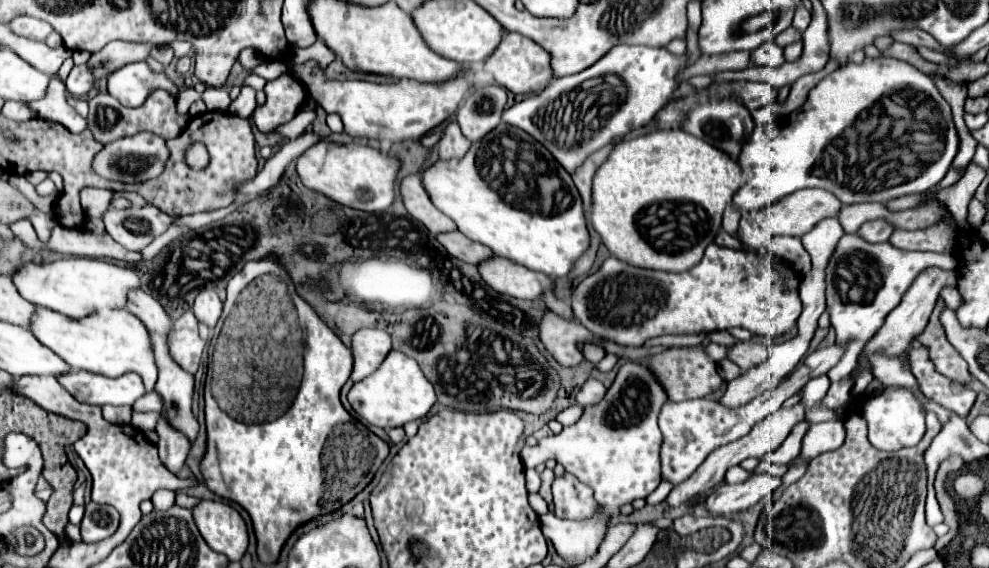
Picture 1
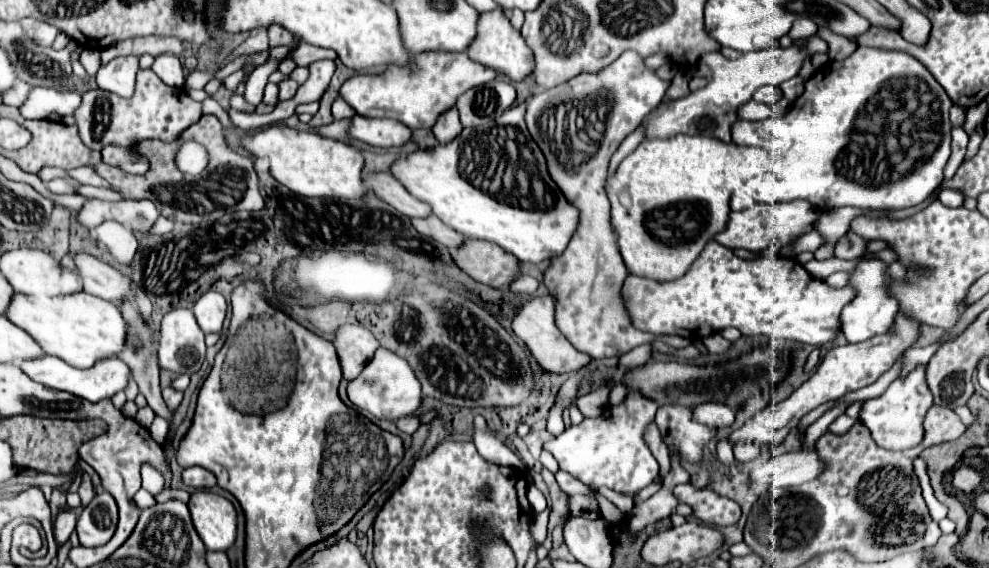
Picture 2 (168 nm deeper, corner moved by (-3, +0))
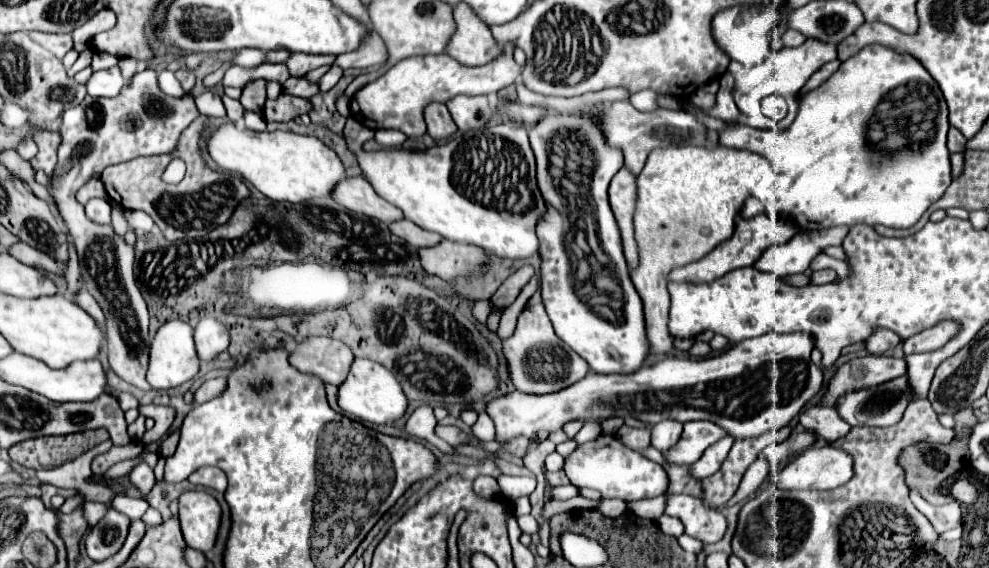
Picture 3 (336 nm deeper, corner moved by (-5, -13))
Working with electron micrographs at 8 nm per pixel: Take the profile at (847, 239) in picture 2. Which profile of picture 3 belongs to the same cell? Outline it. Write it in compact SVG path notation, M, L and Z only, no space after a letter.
M825 268L825 270L811 274L811 284L829 284L833 280L835 280L835 270L831 270L831 268Z

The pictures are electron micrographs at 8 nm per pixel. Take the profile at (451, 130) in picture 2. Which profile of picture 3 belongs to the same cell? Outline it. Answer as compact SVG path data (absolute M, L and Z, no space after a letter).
M429 104L425 108L425 122L427 132L433 140L447 140L457 132L455 122L445 104Z

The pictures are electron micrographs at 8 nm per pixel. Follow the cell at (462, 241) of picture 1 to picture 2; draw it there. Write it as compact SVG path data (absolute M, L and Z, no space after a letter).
M429 215L425 219L411 219L411 225L425 237L431 237L433 241L445 245L447 249L455 251L461 243L463 243L463 235L457 233L455 229L447 227L441 219L437 219L435 215Z

